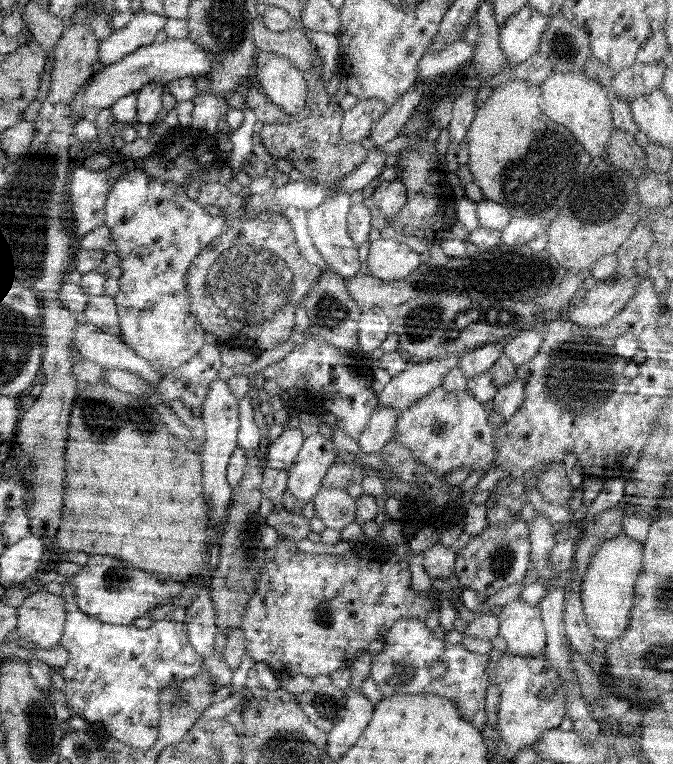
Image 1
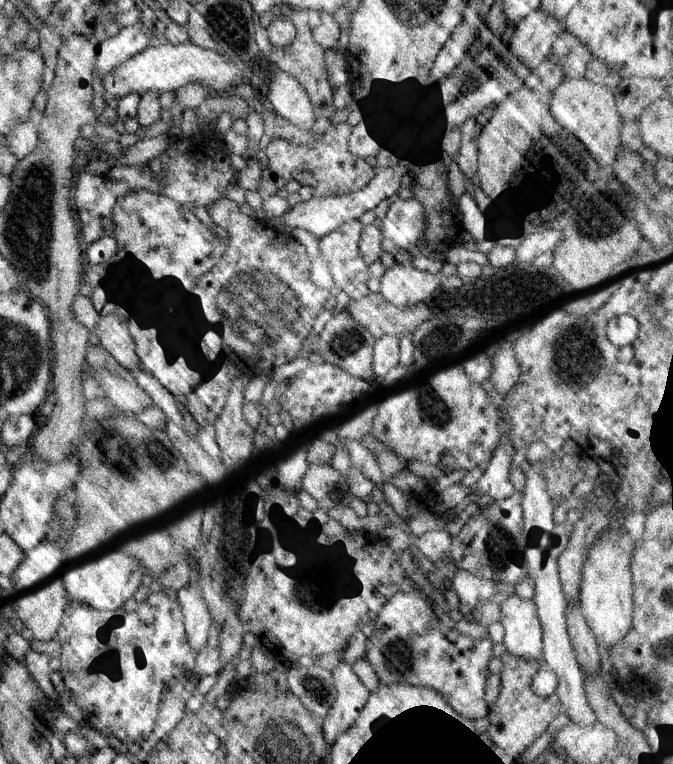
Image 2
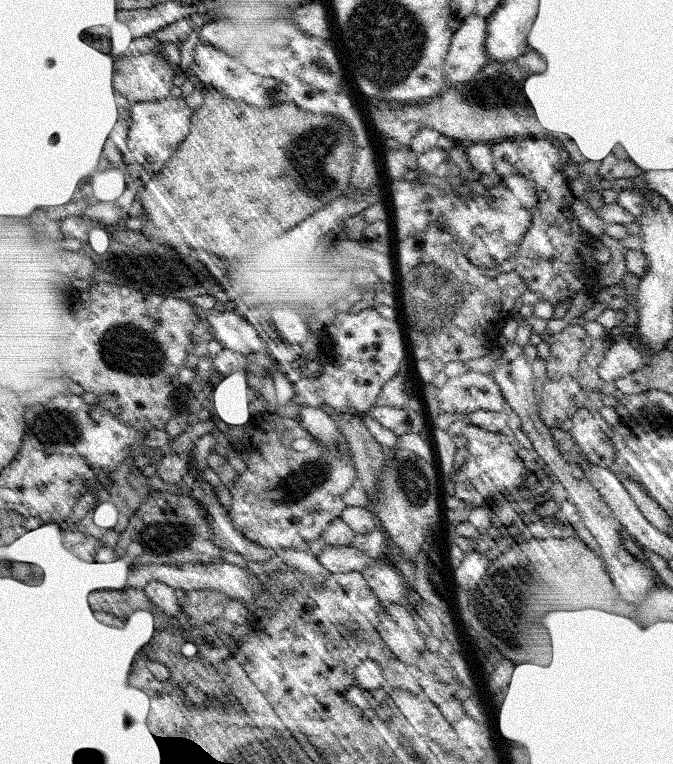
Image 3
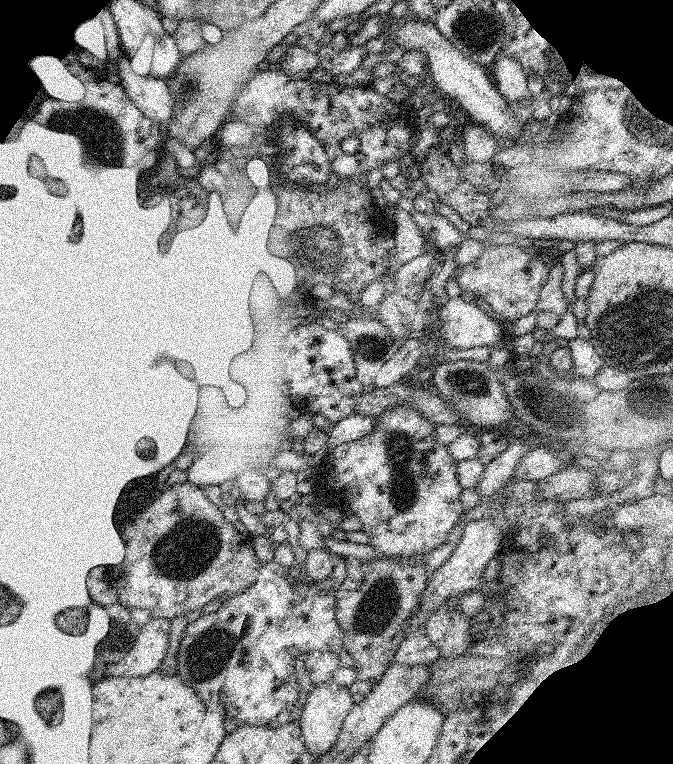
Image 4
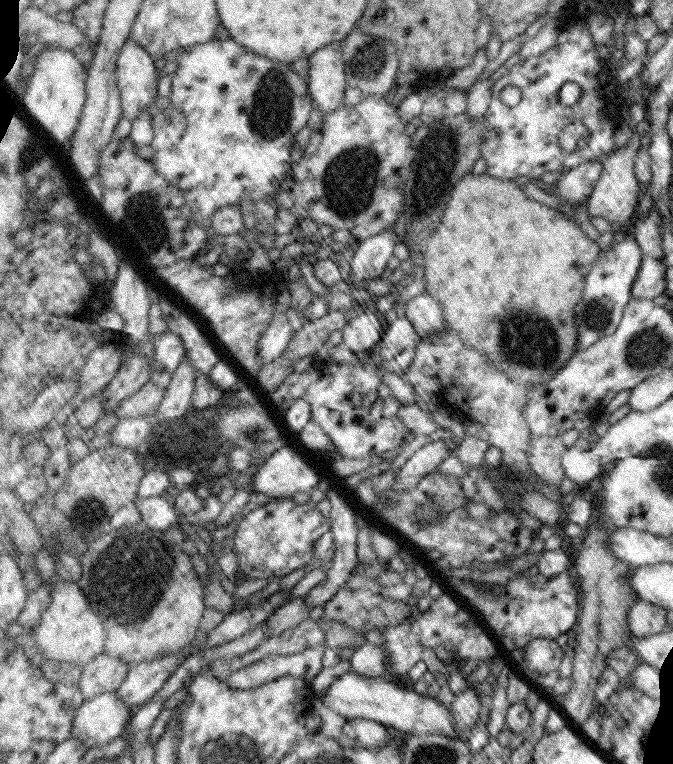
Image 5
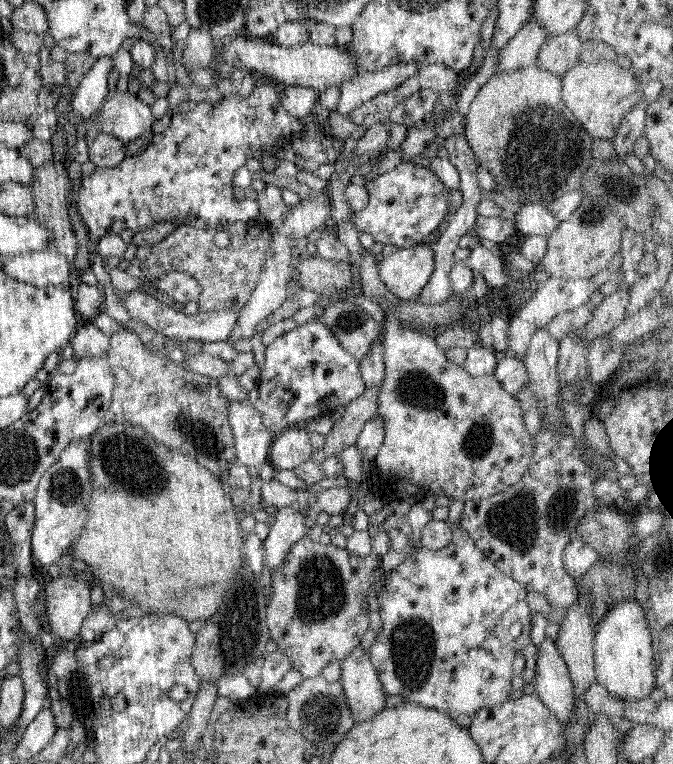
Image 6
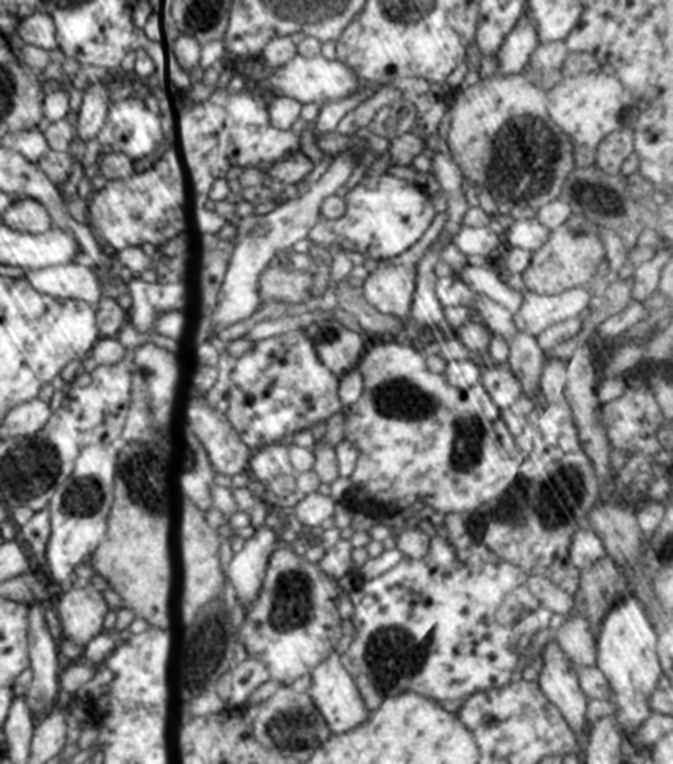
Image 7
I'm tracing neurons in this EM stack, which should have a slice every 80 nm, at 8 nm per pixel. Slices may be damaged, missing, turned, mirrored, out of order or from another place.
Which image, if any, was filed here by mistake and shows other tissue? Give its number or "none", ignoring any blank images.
none

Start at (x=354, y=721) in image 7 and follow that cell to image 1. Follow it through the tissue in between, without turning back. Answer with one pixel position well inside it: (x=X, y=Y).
(x=346, y=734)

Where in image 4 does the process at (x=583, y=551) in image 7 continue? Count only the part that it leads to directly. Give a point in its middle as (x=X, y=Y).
(x=414, y=650)

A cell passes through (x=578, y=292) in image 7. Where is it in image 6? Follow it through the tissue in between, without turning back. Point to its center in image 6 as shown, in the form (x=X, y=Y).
(x=553, y=297)

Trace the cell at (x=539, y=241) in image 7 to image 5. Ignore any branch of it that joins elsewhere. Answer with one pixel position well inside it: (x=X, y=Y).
(x=156, y=513)

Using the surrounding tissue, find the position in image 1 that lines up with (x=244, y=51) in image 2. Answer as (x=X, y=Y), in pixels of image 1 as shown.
(x=239, y=41)

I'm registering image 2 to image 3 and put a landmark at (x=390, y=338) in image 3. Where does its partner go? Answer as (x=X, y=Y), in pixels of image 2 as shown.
(x=308, y=376)

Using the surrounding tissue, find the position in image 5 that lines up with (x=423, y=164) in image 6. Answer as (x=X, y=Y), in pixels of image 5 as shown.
(x=253, y=580)

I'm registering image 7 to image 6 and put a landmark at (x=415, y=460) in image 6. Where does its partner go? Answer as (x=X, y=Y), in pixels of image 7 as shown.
(x=394, y=473)

